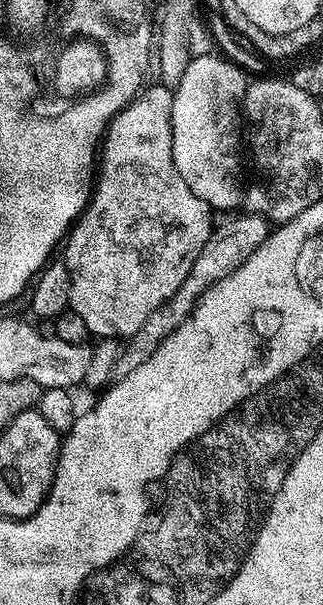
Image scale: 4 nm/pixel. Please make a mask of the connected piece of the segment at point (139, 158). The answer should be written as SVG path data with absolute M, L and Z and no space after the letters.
M158 86L140 90L111 120L101 140L97 182L87 210L75 220L65 239L65 262L71 278L70 310L75 311L85 321L90 334L100 340L126 341L135 335L137 329L149 321L149 316L181 289L213 230L213 208L201 201L201 197L185 185L181 173L177 173L171 132L173 91L170 86Z

